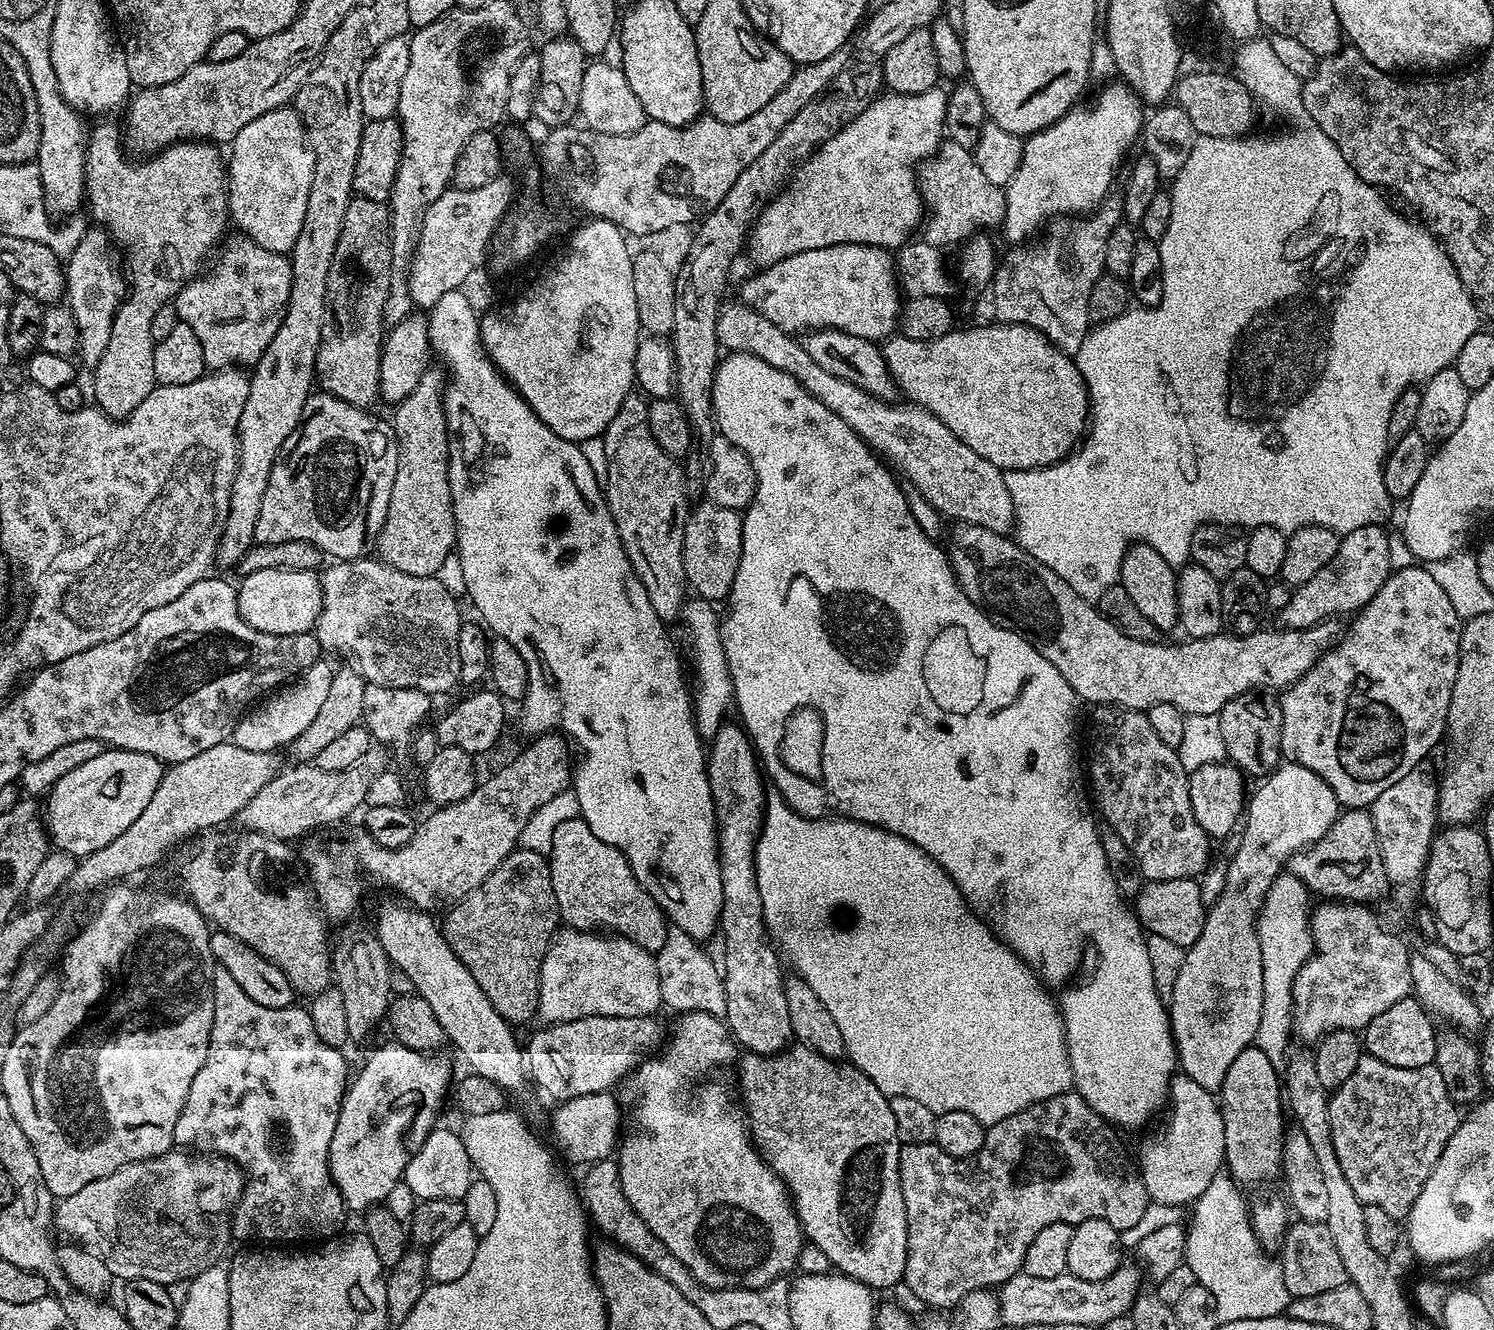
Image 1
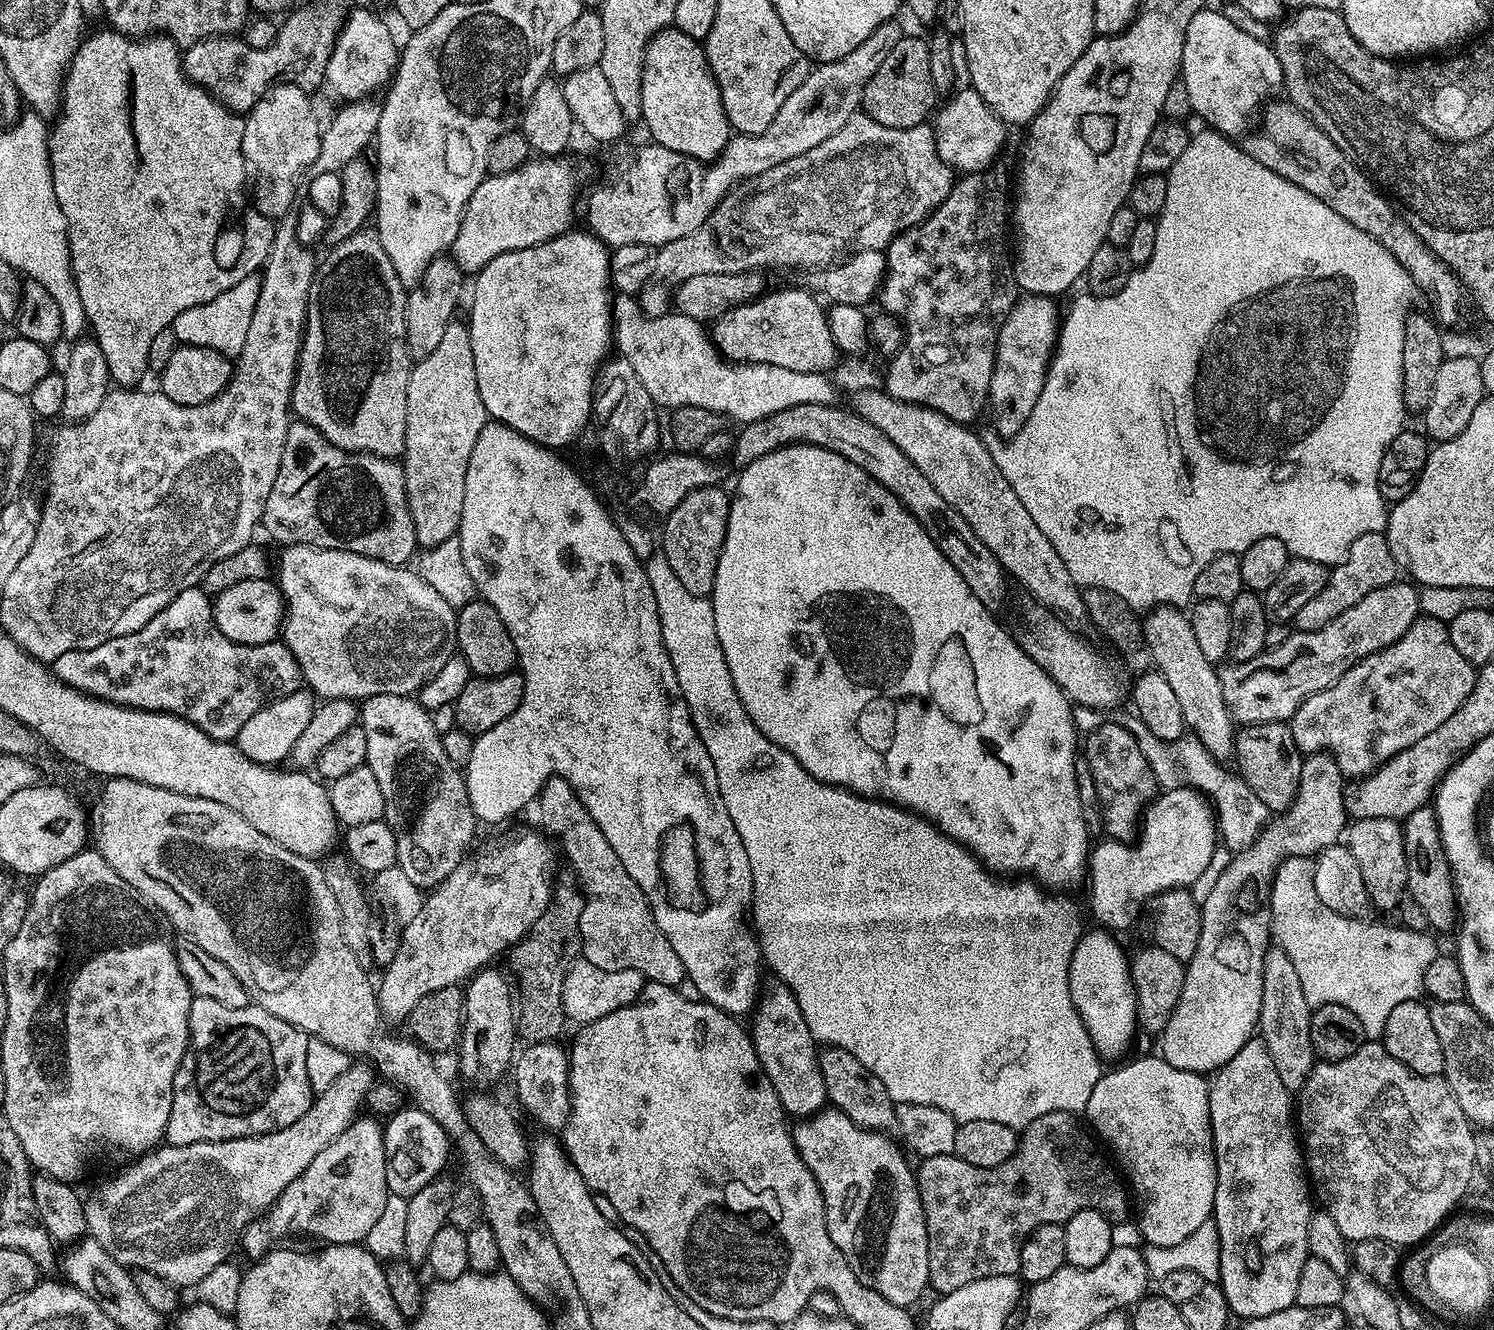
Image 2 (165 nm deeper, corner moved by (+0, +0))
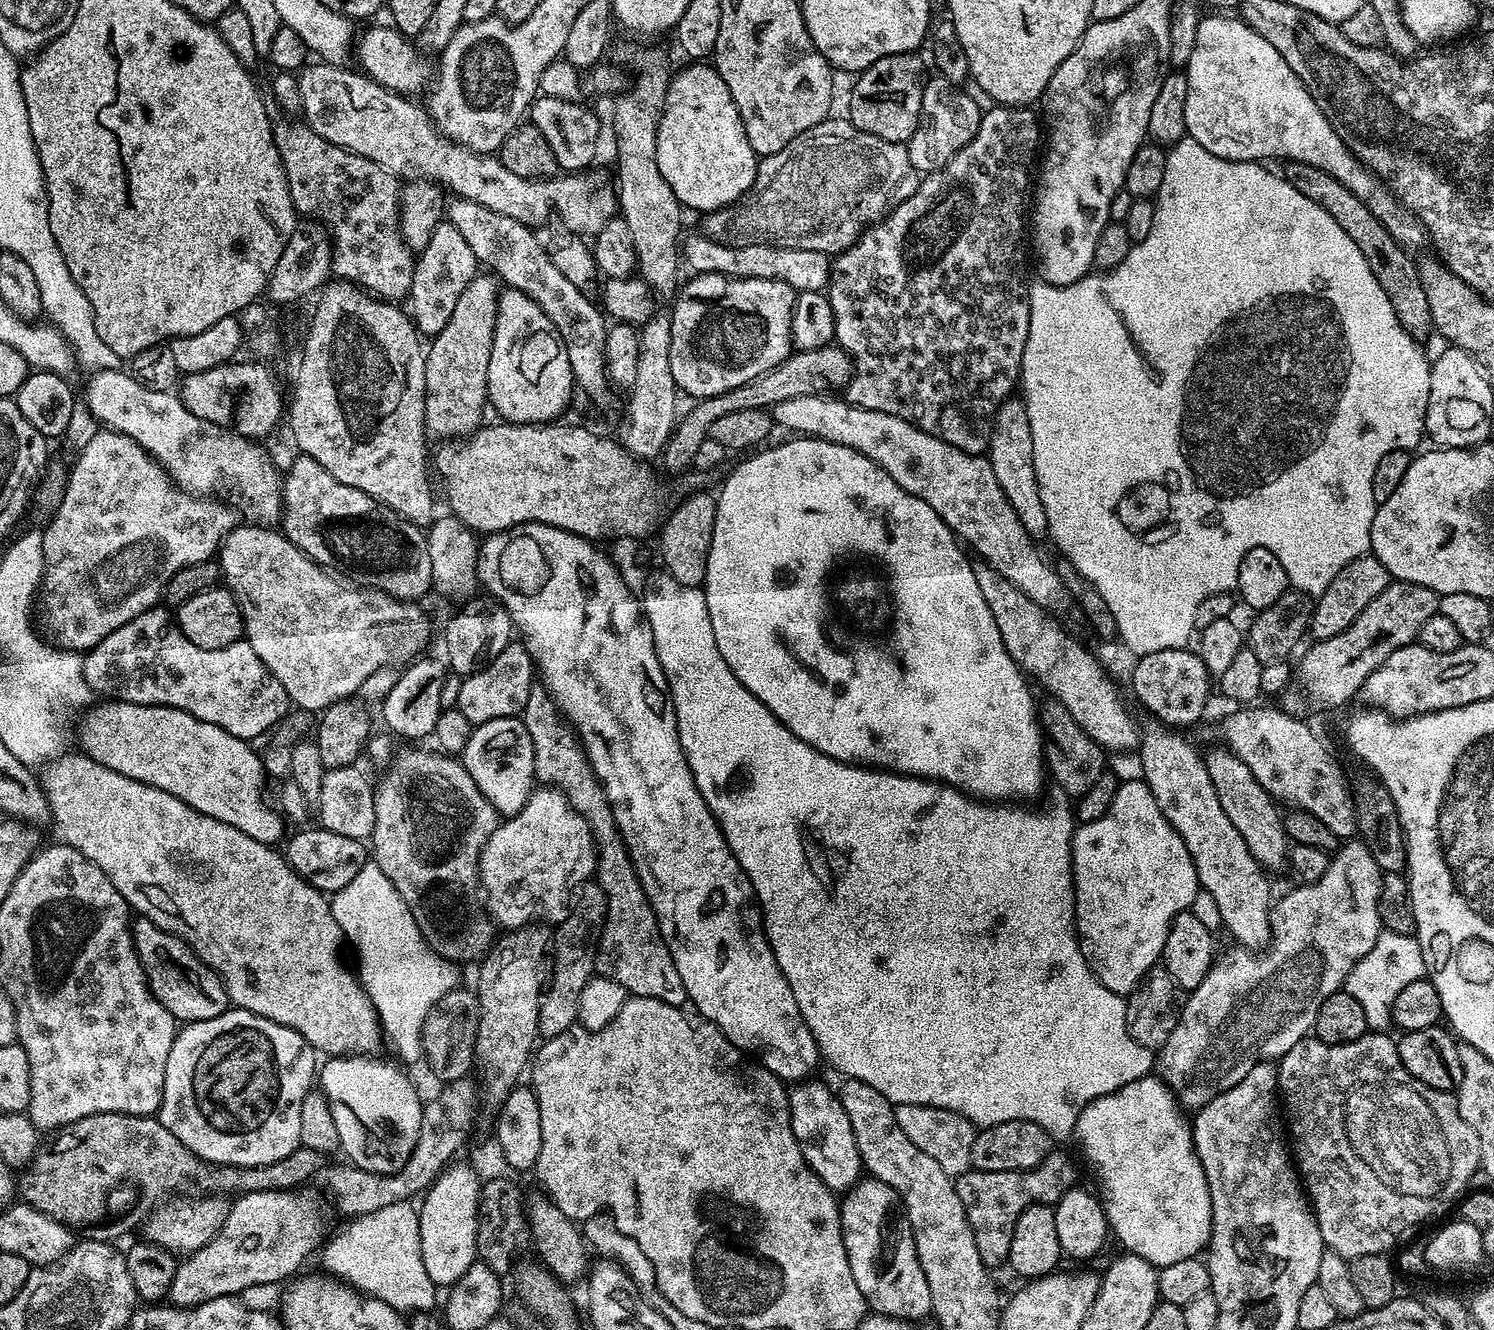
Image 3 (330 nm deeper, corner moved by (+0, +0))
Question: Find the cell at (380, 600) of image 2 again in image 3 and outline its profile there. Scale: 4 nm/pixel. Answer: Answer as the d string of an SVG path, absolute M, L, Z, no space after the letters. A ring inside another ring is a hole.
M250 522L245 523L243 526L237 526L232 531L227 532L220 542L218 563L222 584L223 587L232 593L232 597L236 599L236 605L240 608L240 617L244 620L243 639L247 640L248 645L254 650L254 654L258 654L258 658L262 658L266 670L270 670L270 674L274 674L274 678L278 678L278 682L282 682L289 701L297 709L304 709L319 714L334 702L355 697L360 691L362 682L366 682L366 678L370 678L370 674L374 674L374 670L382 670L389 667L393 662L396 662L399 656L404 659L404 662L408 662L417 654L423 653L420 651L427 646L428 639L432 636L432 624L428 621L427 614L419 608L421 606L419 603L398 600L395 596L388 596L386 593L380 591L379 588L371 586L347 588L346 585L339 584L332 577L335 575L329 569L321 568L315 560L309 558L302 550L298 550L298 546L291 544L279 531L269 530L264 526L255 526Z

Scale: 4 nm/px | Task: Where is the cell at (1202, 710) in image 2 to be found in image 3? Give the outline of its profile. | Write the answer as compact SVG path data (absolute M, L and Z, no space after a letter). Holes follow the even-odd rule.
M1227 747L1212 748L1204 756L1204 765L1210 774L1210 782L1214 782L1214 791L1218 793L1218 802L1222 802L1222 810L1226 810L1226 818L1242 834L1242 842L1246 842L1246 850L1259 862L1260 867L1275 874L1280 867L1289 863L1290 841L1284 829L1284 816L1277 801L1254 778L1254 773L1242 758L1238 758Z

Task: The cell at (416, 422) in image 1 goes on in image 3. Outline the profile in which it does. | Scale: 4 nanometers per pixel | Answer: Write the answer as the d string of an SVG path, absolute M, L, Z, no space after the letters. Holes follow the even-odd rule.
M478 274L466 286L466 290L462 290L462 294L458 298L454 310L450 314L450 322L446 322L446 326L442 326L442 330L437 336L431 337L430 343L427 345L426 355L424 357L424 374L426 376L426 384L424 386L424 430L429 437L437 436L437 441L448 442L453 438L467 438L481 427L484 416L484 408L486 412L486 405L488 404L488 370L490 368L490 350L492 349L492 342L494 340L494 322L496 321L496 302L498 299L498 280L492 274Z

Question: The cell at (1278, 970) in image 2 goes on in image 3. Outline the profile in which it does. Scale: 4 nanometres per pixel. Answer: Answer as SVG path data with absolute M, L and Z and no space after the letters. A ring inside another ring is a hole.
M1155 726L1143 733L1140 737L1140 768L1142 779L1150 786L1162 814L1174 826L1174 830L1182 838L1186 850L1190 850L1192 861L1196 867L1196 873L1200 879L1200 887L1214 898L1218 906L1218 914L1223 931L1228 931L1233 936L1235 943L1241 948L1264 950L1272 938L1272 905L1274 895L1268 885L1269 873L1260 867L1260 864L1250 850L1246 850L1246 842L1242 842L1242 834L1226 818L1226 810L1222 810L1222 802L1218 802L1218 793L1214 791L1214 782L1210 782L1210 774L1204 765L1204 756L1196 753L1186 741L1183 735L1177 731L1169 730L1164 726Z

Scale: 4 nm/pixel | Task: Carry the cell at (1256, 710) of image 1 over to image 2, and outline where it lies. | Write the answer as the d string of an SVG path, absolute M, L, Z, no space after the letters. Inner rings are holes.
M1283 720L1249 724L1237 731L1234 762L1240 766L1239 779L1244 780L1246 786L1250 786L1250 790L1254 790L1254 794L1258 794L1258 798L1262 798L1262 802L1266 802L1269 813L1283 814L1295 802L1296 795L1299 794L1304 759L1300 747L1294 742L1291 727Z

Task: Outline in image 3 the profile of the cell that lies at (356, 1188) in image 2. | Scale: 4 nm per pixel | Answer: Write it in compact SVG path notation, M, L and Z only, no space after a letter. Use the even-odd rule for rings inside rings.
M262 1190L237 1195L231 1201L226 1222L222 1222L218 1234L214 1234L206 1246L187 1253L177 1263L167 1299L175 1307L193 1308L219 1296L236 1298L247 1288L276 1286L279 1280L295 1277L304 1259L326 1240L324 1216L315 1200L303 1192Z

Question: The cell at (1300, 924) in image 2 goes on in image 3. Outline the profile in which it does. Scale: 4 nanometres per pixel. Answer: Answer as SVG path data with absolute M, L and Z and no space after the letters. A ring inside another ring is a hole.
M1385 931L1374 951L1363 956L1350 970L1346 981L1346 991L1362 1005L1362 1010L1366 1010L1366 1022L1369 1029L1384 1030L1387 1029L1386 1026L1389 1027L1393 1023L1392 1007L1398 994L1410 982L1425 978L1425 976L1422 950L1416 937Z

